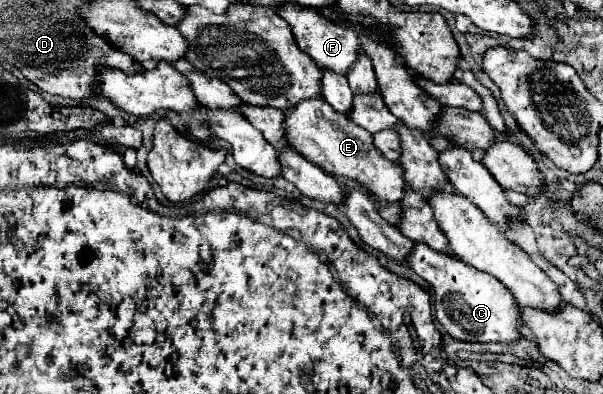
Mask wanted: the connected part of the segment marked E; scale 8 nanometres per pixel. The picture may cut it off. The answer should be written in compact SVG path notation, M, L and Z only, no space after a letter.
M307 99L299 107L291 107L285 111L285 127L289 143L311 163L321 167L325 173L333 177L347 177L357 181L375 201L399 203L405 191L403 167L393 163L381 155L381 151L373 145L373 135L355 125L325 103L325 99Z

